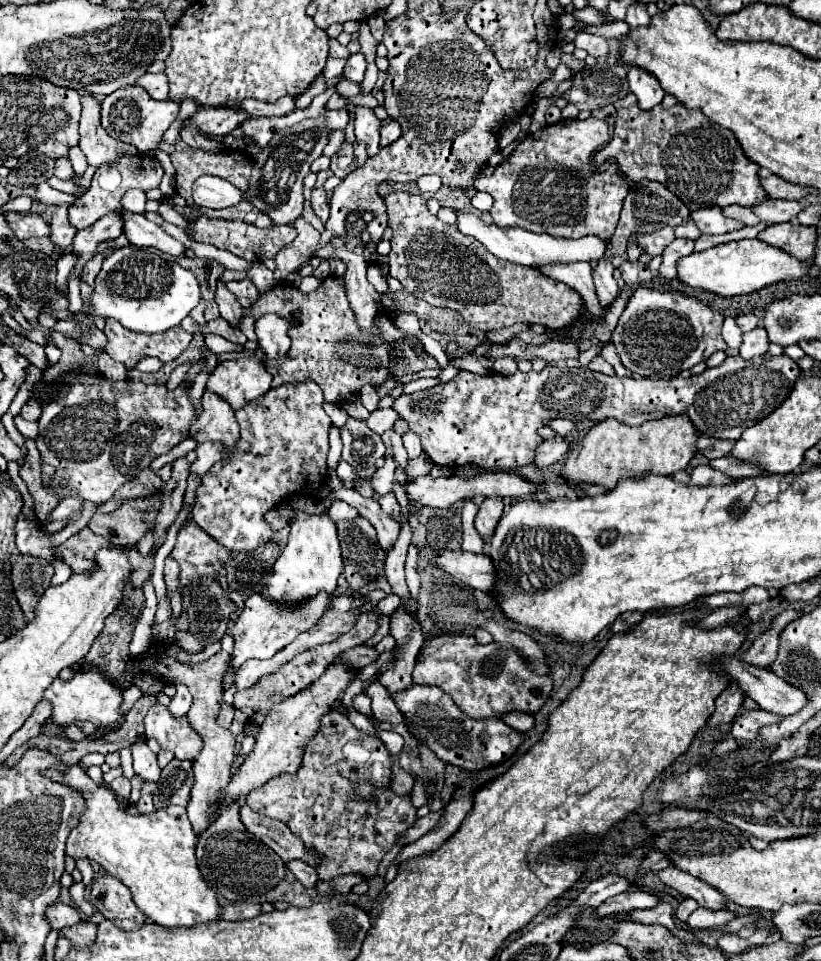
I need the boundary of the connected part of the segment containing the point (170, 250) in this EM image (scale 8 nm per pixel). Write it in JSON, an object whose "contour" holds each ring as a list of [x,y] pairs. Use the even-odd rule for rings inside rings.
{"contour":[[[122,210],[122,216],[124,216],[124,234],[128,236],[130,244],[152,246],[152,248],[166,252],[166,254],[172,254],[176,258],[184,256],[186,246],[182,242],[178,242],[176,238],[172,238],[170,234],[166,234],[154,222],[146,220],[146,216],[130,214],[128,210]]]}

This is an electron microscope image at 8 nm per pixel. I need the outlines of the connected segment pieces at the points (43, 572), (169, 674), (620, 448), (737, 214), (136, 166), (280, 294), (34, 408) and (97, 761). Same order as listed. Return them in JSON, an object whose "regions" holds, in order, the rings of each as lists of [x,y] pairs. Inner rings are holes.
{"regions":[[[[14,554],[10,558],[10,564],[12,564],[14,596],[18,598],[18,604],[26,620],[32,620],[38,600],[42,598],[44,590],[50,586],[54,566],[46,560],[22,554]]],[[[152,642],[150,648],[138,656],[138,666],[144,670],[144,672],[150,672],[158,678],[162,678],[164,682],[170,682],[170,684],[184,684],[188,686],[194,702],[192,702],[192,708],[190,712],[186,714],[188,722],[190,722],[190,728],[202,738],[204,746],[198,754],[198,758],[192,760],[192,770],[194,770],[194,786],[192,786],[192,792],[190,792],[190,802],[186,806],[188,810],[188,818],[192,822],[192,828],[200,834],[206,830],[206,826],[210,826],[214,822],[214,814],[210,806],[214,806],[214,802],[220,800],[220,790],[230,782],[230,766],[234,762],[234,736],[230,734],[230,730],[218,726],[216,722],[216,716],[218,716],[218,710],[220,710],[220,702],[222,702],[222,674],[226,672],[228,668],[228,660],[230,660],[230,654],[224,650],[220,650],[218,654],[214,654],[212,658],[200,662],[200,664],[186,664],[186,662],[180,662],[176,660],[174,656],[170,656],[166,652],[166,644],[164,642]]],[[[686,414],[662,416],[660,420],[650,420],[640,426],[626,426],[618,420],[602,420],[592,426],[584,440],[580,440],[568,454],[564,464],[564,478],[586,484],[600,484],[612,490],[620,478],[640,478],[644,474],[672,476],[684,470],[696,454],[698,430]]],[[[734,204],[734,206],[726,206],[724,210],[724,216],[730,216],[730,218],[734,218],[734,220],[740,220],[740,222],[744,222],[746,226],[756,226],[760,220],[758,220],[758,216],[752,212],[752,208],[748,208],[748,206],[738,206],[738,204]]],[[[122,154],[122,158],[118,158],[118,162],[110,162],[106,166],[100,166],[92,178],[92,186],[88,192],[84,192],[78,198],[78,206],[70,206],[70,222],[72,226],[76,226],[78,230],[88,228],[92,222],[96,222],[98,218],[121,209],[120,198],[124,196],[126,190],[130,188],[140,188],[144,192],[158,188],[160,180],[162,180],[162,164],[154,158],[154,156],[144,156],[144,154]]],[[[344,276],[324,278],[318,290],[310,294],[302,294],[292,284],[278,282],[272,290],[264,292],[252,308],[244,310],[244,316],[248,314],[252,314],[254,318],[260,318],[264,314],[278,314],[280,318],[286,318],[292,324],[292,348],[286,354],[286,358],[264,358],[266,368],[274,376],[272,388],[278,388],[286,382],[312,380],[324,390],[324,402],[330,404],[342,404],[350,396],[358,394],[360,388],[366,384],[374,388],[384,384],[392,374],[386,370],[386,366],[374,366],[372,348],[378,342],[380,346],[394,346],[394,342],[406,338],[406,332],[398,330],[394,326],[394,320],[384,312],[378,314],[378,318],[374,318],[378,334],[366,334],[366,330],[360,330],[358,322],[354,322],[354,312],[350,310],[350,302],[346,298]]],[[[32,396],[30,398],[30,402],[22,408],[22,412],[20,412],[20,416],[24,418],[24,420],[32,420],[32,422],[36,422],[38,418],[40,418],[40,414],[42,414],[42,410],[40,410],[40,404],[36,402],[36,396]]],[[[88,753],[78,763],[82,770],[87,771],[91,765],[102,765],[105,763],[104,755],[100,753]]]]}

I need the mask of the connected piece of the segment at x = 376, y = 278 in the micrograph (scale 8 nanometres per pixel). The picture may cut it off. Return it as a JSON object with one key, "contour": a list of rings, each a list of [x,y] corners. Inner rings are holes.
{"contour":[[[372,266],[372,268],[368,268],[368,282],[370,282],[380,294],[388,292],[388,282],[386,282],[386,278],[384,278],[384,270],[382,270],[380,266]]]}

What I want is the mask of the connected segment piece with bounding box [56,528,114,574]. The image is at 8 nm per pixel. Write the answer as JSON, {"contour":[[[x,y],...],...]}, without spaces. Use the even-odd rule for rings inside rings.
{"contour":[[[84,528],[82,532],[74,534],[70,540],[60,544],[56,552],[60,556],[60,562],[66,562],[74,574],[82,574],[94,566],[92,560],[100,548],[112,548],[112,546],[114,544],[110,544],[106,538],[94,534],[90,528]]]}

